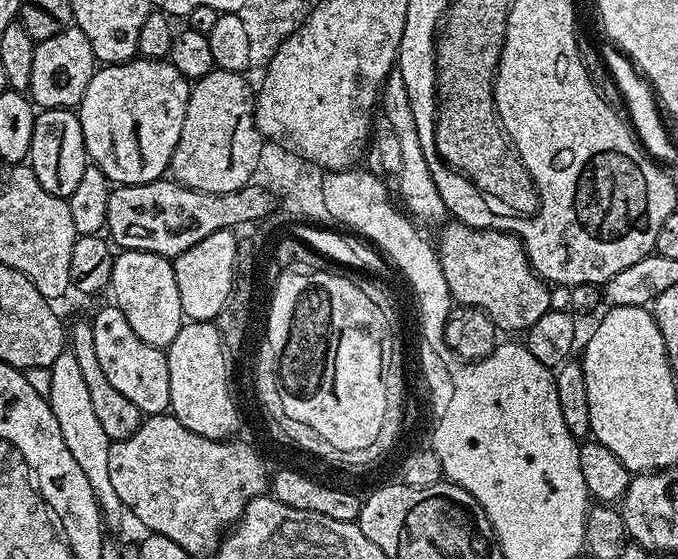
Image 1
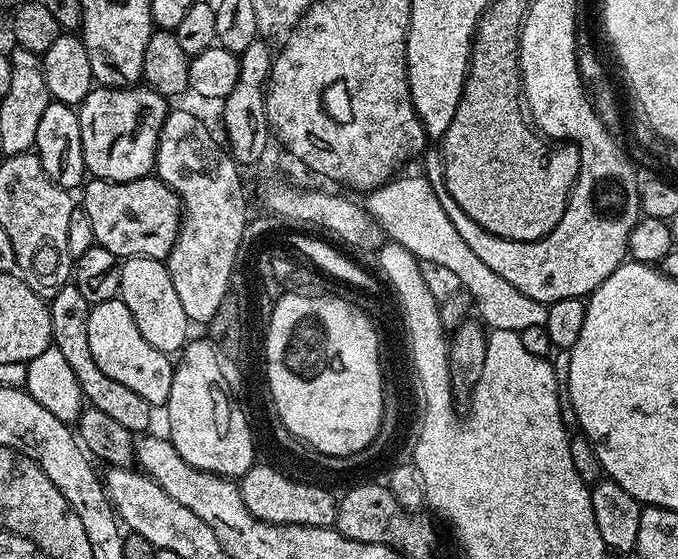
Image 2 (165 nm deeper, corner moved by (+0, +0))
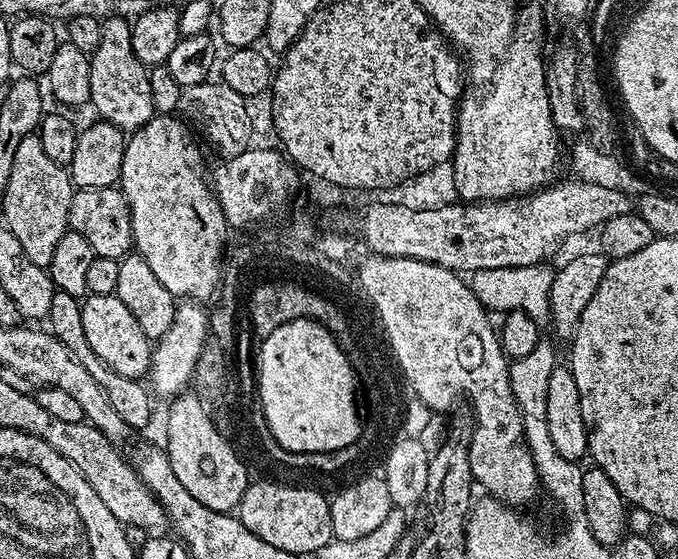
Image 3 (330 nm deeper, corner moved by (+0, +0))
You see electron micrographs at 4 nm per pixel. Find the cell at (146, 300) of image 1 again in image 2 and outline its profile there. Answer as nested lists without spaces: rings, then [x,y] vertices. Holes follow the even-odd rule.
[[[145,256],[127,257],[120,265],[118,298],[126,302],[130,314],[134,314],[134,322],[138,322],[142,338],[146,338],[146,342],[150,342],[154,350],[176,354],[188,343],[190,321],[186,318],[186,310],[182,310],[182,302],[174,290],[174,281],[170,279],[170,270],[164,260]]]

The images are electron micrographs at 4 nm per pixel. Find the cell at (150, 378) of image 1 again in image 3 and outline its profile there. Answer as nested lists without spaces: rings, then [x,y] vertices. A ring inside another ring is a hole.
[[[98,294],[88,296],[82,303],[82,327],[86,333],[86,342],[90,342],[90,350],[114,370],[114,374],[122,374],[122,378],[134,378],[143,381],[152,367],[153,341],[142,334],[142,326],[138,326],[134,314],[117,296]]]

